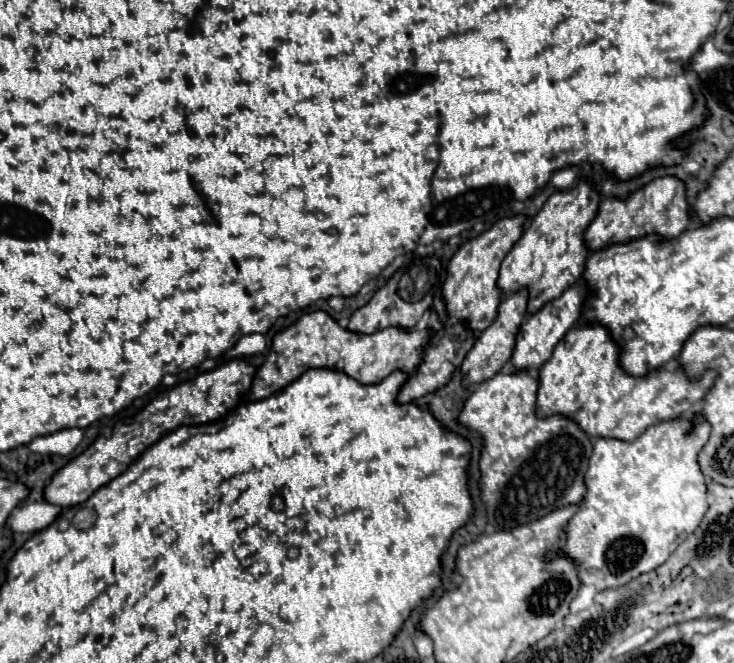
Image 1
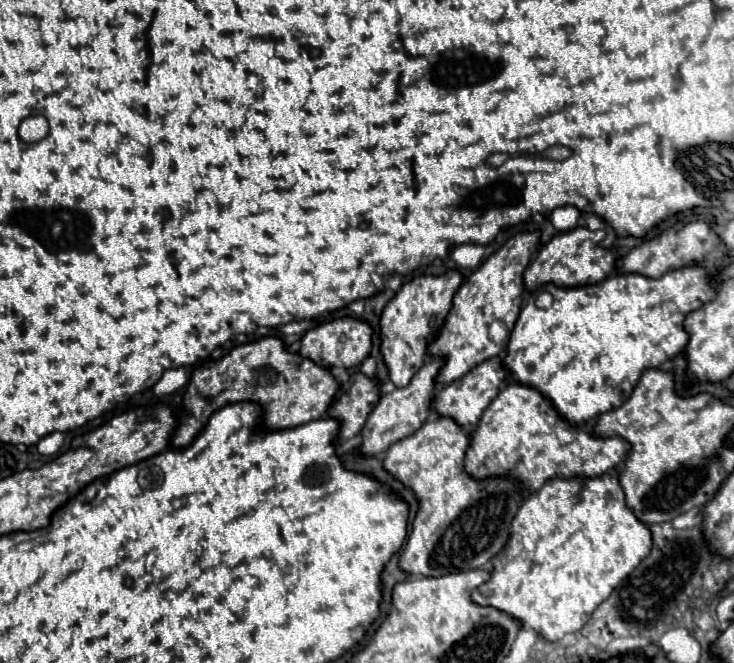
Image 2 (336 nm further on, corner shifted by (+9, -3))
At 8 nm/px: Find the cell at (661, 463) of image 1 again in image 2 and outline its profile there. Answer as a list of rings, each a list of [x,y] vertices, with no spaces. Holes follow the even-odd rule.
[[[605,474],[605,476],[599,476],[599,478],[571,478],[571,480],[553,478],[553,480],[545,482],[541,490],[537,490],[535,494],[531,494],[523,502],[523,506],[519,508],[519,514],[515,514],[515,518],[511,522],[511,538],[507,540],[507,546],[503,546],[503,550],[499,554],[495,554],[495,558],[491,562],[493,564],[491,578],[477,588],[479,594],[473,594],[471,600],[475,604],[479,604],[479,606],[495,606],[497,610],[503,610],[505,614],[511,614],[515,620],[519,620],[521,622],[521,630],[535,630],[543,640],[557,642],[567,632],[579,632],[585,626],[585,622],[591,618],[593,610],[601,602],[605,602],[609,598],[609,594],[623,582],[623,578],[627,578],[639,566],[639,562],[649,554],[649,550],[651,550],[651,532],[625,506],[625,494],[623,494],[623,490],[621,490],[621,486],[617,482],[617,476]]]

